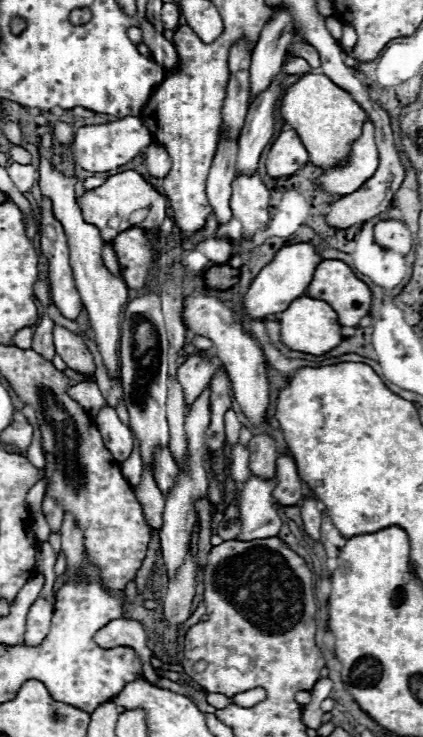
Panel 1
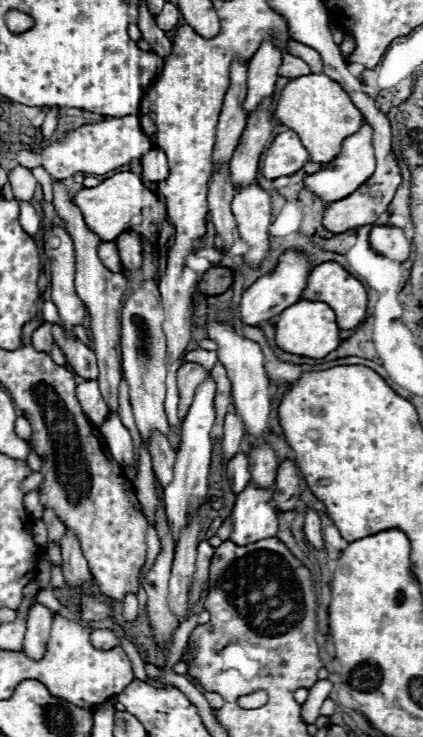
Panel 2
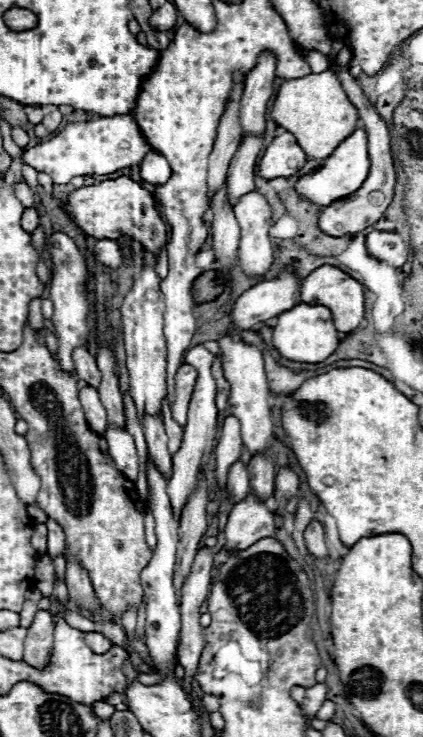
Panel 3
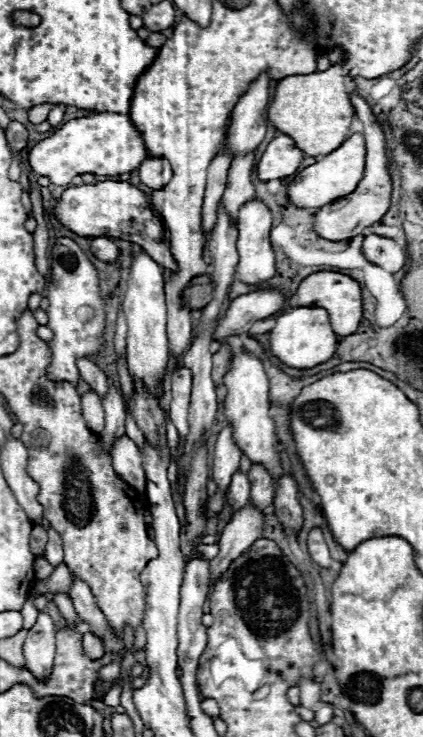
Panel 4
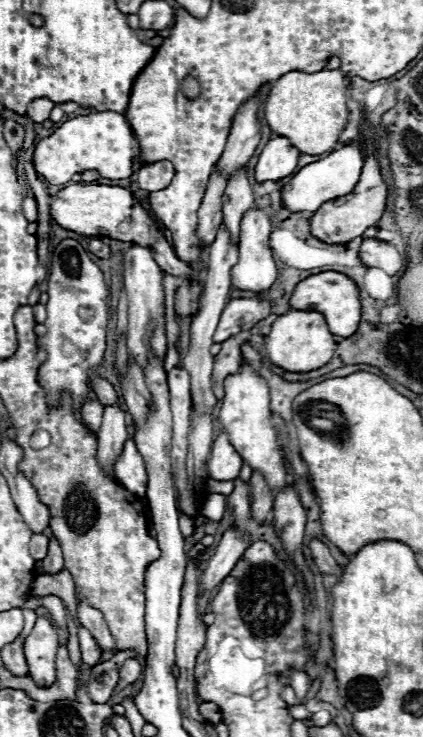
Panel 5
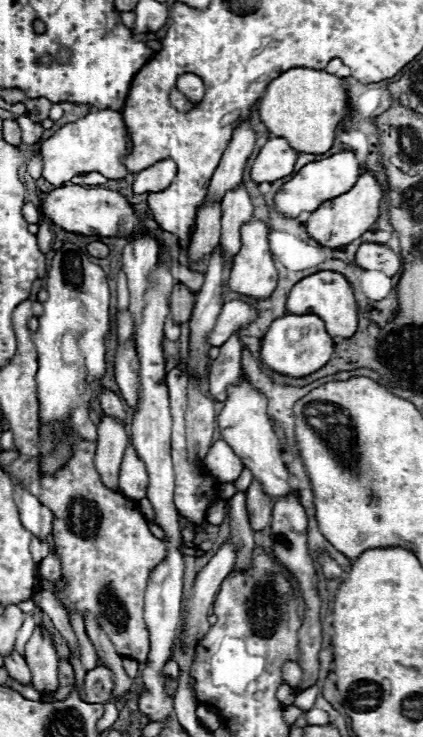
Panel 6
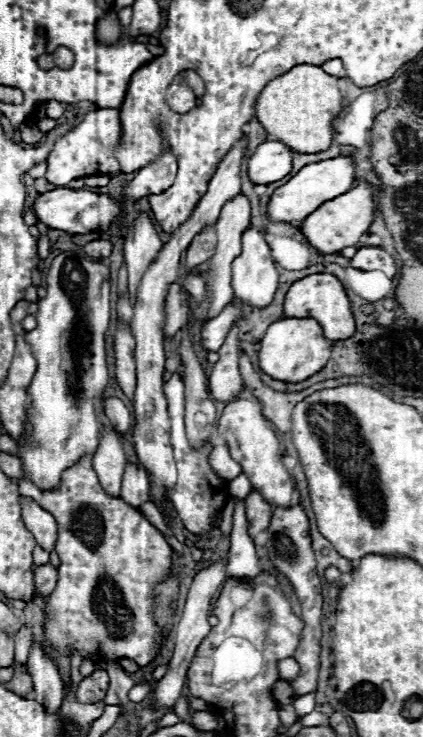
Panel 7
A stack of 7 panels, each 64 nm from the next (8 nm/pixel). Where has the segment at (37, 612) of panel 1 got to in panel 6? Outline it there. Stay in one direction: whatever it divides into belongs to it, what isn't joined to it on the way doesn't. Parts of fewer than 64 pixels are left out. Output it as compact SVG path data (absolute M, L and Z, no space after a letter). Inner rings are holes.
M44 626L36 628L26 644L26 664L32 672L32 686L40 694L54 694L58 690L56 648Z

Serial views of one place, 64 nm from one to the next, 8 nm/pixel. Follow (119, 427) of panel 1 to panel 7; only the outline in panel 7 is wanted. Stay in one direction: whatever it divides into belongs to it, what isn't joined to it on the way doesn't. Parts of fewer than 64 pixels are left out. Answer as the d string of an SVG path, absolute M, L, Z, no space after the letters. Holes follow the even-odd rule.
M134 464L126 466L120 498L128 502L132 508L140 508L144 502L150 500L150 484L144 468L138 468Z

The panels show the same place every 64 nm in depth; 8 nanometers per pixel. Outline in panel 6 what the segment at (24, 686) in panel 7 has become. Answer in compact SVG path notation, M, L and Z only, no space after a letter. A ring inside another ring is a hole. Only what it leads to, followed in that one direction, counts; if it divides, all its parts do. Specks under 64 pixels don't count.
M14 650L6 660L4 660L4 668L8 670L10 678L16 680L16 682L24 682L26 686L30 684L30 670L24 662L24 658Z

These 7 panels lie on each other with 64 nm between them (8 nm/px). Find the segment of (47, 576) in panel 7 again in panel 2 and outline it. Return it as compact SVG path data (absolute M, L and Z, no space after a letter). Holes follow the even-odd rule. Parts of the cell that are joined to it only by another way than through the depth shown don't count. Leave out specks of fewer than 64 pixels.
M44 510L42 520L44 520L44 524L48 526L48 542L50 542L50 544L60 544L62 538L64 538L64 532L66 532L64 524L56 518L56 514L54 514L52 510Z

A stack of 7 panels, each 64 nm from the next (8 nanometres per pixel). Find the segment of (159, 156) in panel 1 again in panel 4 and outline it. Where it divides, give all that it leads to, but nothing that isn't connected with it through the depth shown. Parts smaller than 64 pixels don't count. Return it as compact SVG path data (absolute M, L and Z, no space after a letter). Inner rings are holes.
M146 158L140 168L140 182L152 190L164 188L172 178L172 168L166 158Z

